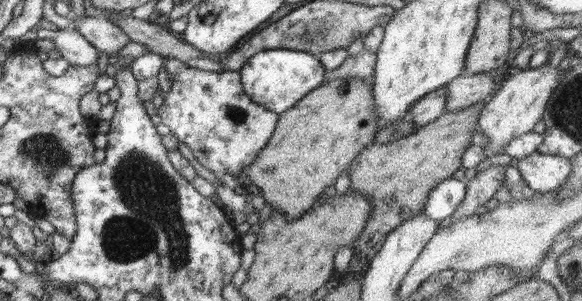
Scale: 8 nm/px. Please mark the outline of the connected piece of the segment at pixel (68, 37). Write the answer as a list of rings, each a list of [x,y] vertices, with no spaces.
[[[73,27],[58,31],[40,29],[38,36],[40,40],[51,40],[55,50],[61,54],[63,60],[69,62],[70,66],[88,67],[98,63],[99,51]]]

